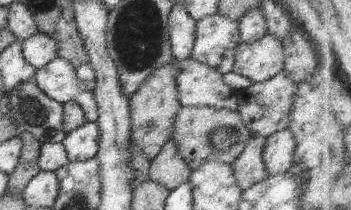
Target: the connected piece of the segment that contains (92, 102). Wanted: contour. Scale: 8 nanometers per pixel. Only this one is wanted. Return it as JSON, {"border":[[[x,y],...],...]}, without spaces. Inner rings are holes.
{"border":[[[64,58],[53,59],[37,69],[33,79],[38,87],[58,103],[78,103],[88,122],[97,123],[97,103],[93,92],[81,88],[74,67]]]}

